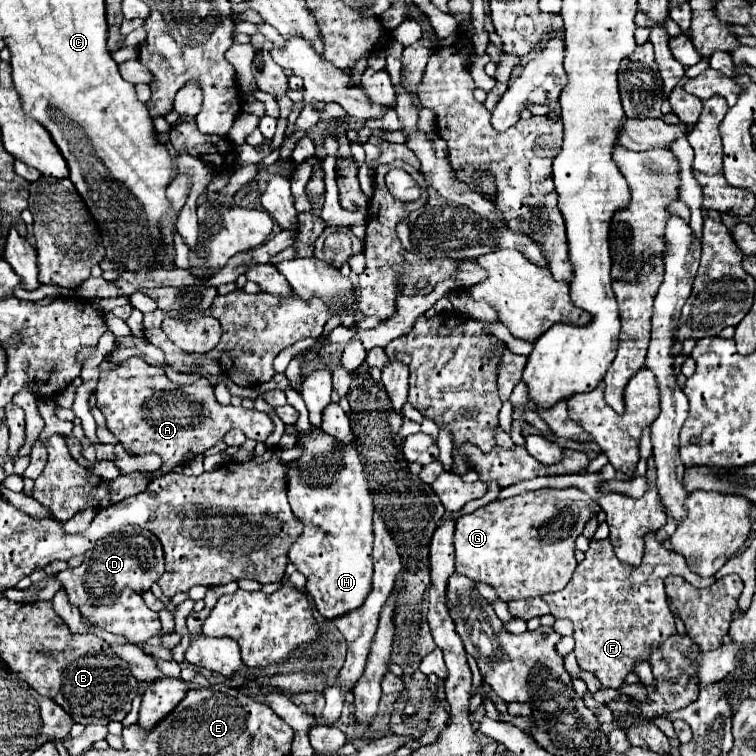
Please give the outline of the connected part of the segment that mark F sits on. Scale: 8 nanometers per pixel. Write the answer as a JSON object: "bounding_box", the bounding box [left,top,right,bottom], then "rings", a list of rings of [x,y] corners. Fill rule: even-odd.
{"bounding_box":[507,532,715,688],"rings":[[[655,532],[645,536],[645,554],[639,566],[621,562],[615,556],[611,538],[591,540],[585,560],[577,564],[573,578],[563,590],[531,600],[511,600],[507,606],[515,618],[523,620],[543,614],[569,618],[575,626],[575,656],[581,670],[597,674],[605,688],[619,688],[625,682],[625,676],[633,672],[635,664],[643,660],[647,662],[651,650],[675,634],[675,616],[669,610],[663,588],[663,580],[669,574],[679,574],[685,580],[693,580],[697,588],[715,584],[715,578],[701,578],[693,574],[683,556],[669,552],[657,542]]]}

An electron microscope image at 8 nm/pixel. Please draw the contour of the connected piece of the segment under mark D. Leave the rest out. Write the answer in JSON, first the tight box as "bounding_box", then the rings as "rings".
{"bounding_box":[55,530,165,608],"rings":[[[137,530],[135,534],[123,534],[115,532],[95,544],[87,554],[81,566],[77,568],[65,568],[63,572],[55,574],[55,578],[61,582],[63,590],[67,592],[69,604],[75,608],[81,608],[85,604],[89,606],[111,606],[123,592],[123,588],[131,588],[137,594],[143,594],[155,584],[161,574],[165,572],[163,566],[163,548],[155,534],[147,530]]]}

